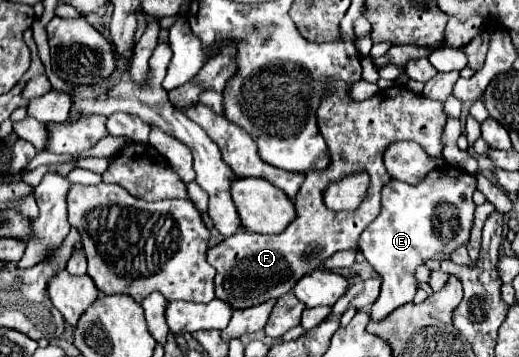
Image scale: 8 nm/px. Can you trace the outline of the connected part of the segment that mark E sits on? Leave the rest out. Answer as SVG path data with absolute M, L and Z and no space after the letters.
M443 165L433 171L429 171L421 183L409 185L391 179L381 189L381 213L377 219L361 233L359 239L359 251L365 255L365 259L371 263L371 267L381 275L381 295L371 307L371 319L383 321L387 315L391 315L397 307L413 301L417 281L413 277L413 271L425 261L425 259L447 259L451 251L455 251L461 243L469 239L471 223L473 223L473 211L475 203L471 199L475 191L475 177L465 173L459 167Z

